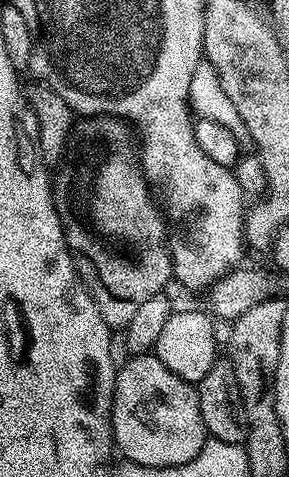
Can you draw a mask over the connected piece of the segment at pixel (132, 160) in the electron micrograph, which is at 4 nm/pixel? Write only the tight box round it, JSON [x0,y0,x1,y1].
[51,115,173,329]

